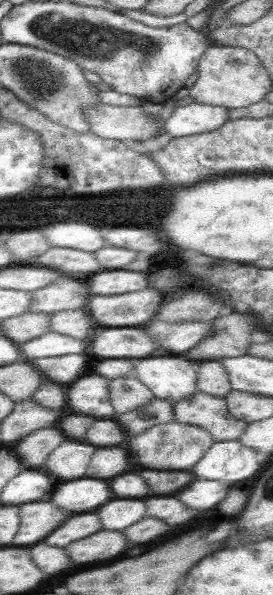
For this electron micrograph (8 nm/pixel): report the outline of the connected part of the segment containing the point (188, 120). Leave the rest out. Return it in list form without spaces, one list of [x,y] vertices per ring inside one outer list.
[[[191,102],[172,109],[162,125],[166,138],[181,138],[213,132],[228,120],[228,111],[219,106]]]

